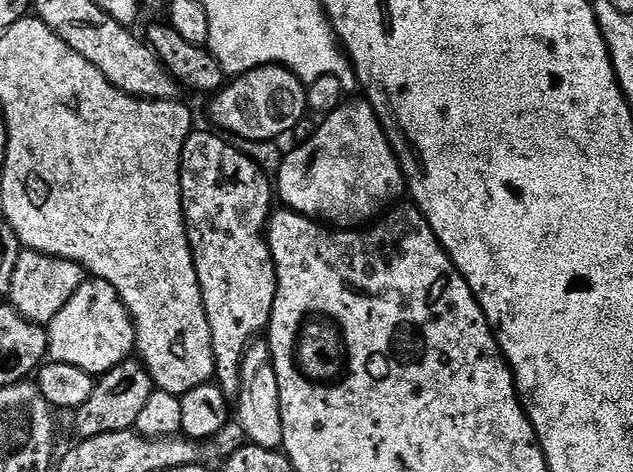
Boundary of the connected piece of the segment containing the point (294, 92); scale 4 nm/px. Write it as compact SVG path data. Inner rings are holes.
M262 65L239 77L232 77L218 93L210 98L211 117L220 125L218 128L232 138L244 137L247 141L275 141L299 125L299 120L309 113L307 104L308 86L297 75L283 65Z

